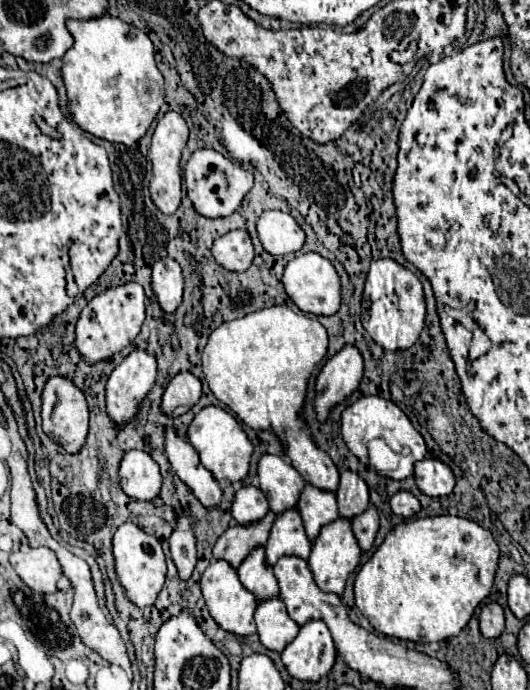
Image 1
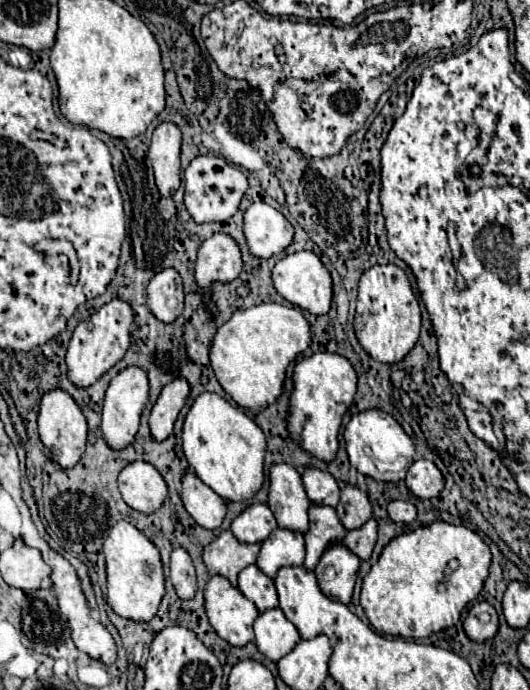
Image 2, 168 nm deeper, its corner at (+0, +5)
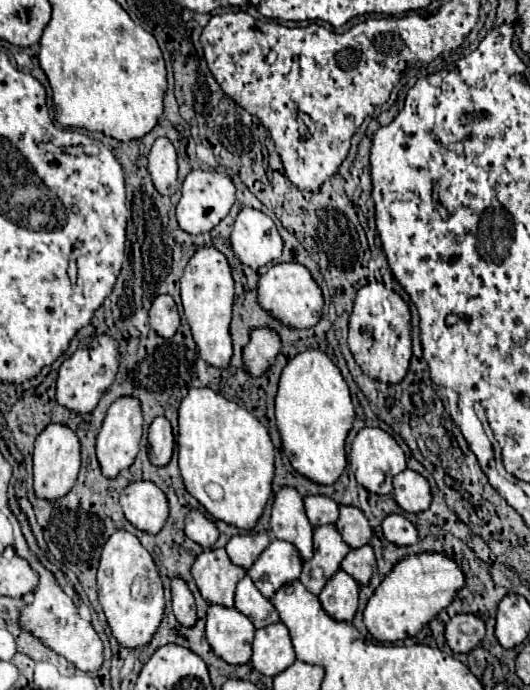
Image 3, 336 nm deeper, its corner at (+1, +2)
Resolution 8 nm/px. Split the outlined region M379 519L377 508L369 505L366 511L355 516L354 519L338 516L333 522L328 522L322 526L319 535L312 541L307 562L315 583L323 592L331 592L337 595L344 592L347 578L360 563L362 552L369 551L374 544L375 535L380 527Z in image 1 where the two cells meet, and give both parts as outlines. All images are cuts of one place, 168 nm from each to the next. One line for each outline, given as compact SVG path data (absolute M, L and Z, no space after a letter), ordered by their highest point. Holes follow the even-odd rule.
M369 505L366 511L351 519L353 534L362 552L367 552L372 548L380 527L379 519L377 508L373 505Z
M338 516L333 522L322 526L319 535L313 539L311 552L307 562L313 574L315 583L323 592L331 592L341 595L345 589L345 583L357 565L362 555L361 547L355 539L351 519Z

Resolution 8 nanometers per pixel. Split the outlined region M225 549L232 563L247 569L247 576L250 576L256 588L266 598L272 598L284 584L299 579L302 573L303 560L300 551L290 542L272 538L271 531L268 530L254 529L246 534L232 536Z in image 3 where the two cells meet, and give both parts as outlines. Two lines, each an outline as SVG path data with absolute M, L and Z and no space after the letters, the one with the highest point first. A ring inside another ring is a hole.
M254 529L246 534L232 536L225 549L232 563L250 569L258 556L270 545L271 539L271 531Z
M272 538L270 545L247 569L247 576L266 598L272 598L284 584L299 579L302 565L300 551L294 544Z

